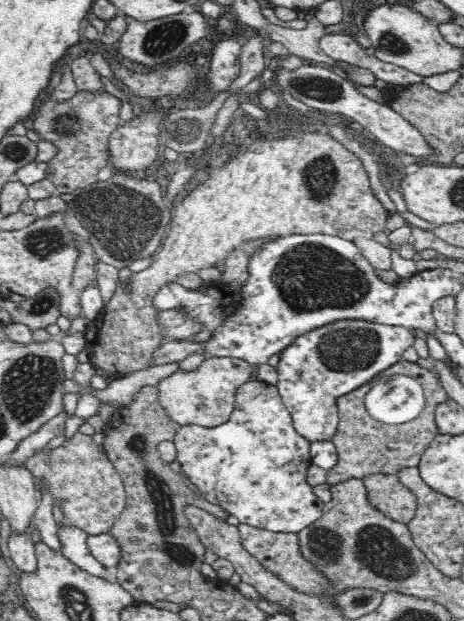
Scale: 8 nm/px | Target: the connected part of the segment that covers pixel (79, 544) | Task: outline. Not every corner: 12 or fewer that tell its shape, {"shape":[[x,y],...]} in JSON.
{"shape":[[67,523],[59,527],[65,557],[91,575],[105,567],[86,546],[89,535]]}

